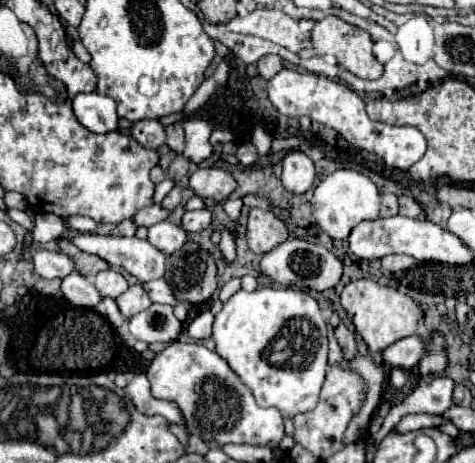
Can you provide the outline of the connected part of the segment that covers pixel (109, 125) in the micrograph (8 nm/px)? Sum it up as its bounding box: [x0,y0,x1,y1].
[72,93,118,133]

